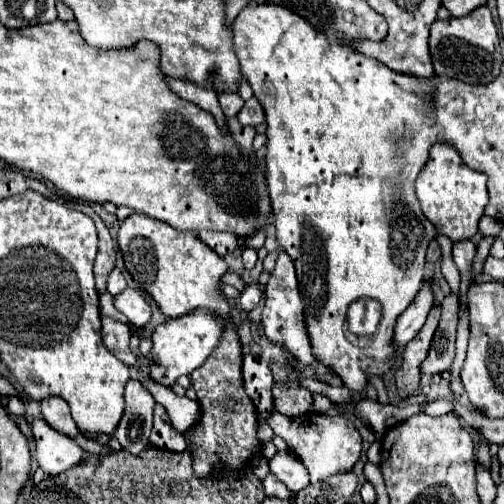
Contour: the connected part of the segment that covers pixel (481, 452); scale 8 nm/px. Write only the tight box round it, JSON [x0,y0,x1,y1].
[473,430,491,470]

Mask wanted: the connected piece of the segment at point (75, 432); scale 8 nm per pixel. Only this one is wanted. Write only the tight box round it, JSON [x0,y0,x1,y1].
[41,396,107,454]

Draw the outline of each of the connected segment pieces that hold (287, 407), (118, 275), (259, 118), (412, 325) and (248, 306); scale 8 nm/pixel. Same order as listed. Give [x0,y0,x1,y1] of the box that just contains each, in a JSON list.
[[273,386,313,416],[107,268,127,296],[237,96,265,126],[393,284,435,350],[239,284,265,312]]

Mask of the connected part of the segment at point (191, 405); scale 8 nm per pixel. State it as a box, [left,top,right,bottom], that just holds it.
[139,374,199,432]

